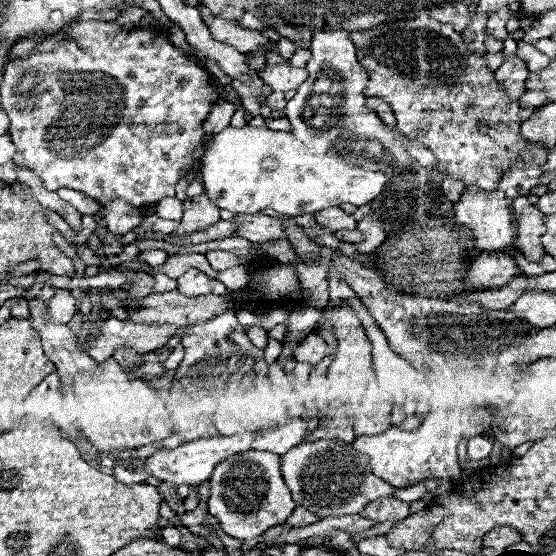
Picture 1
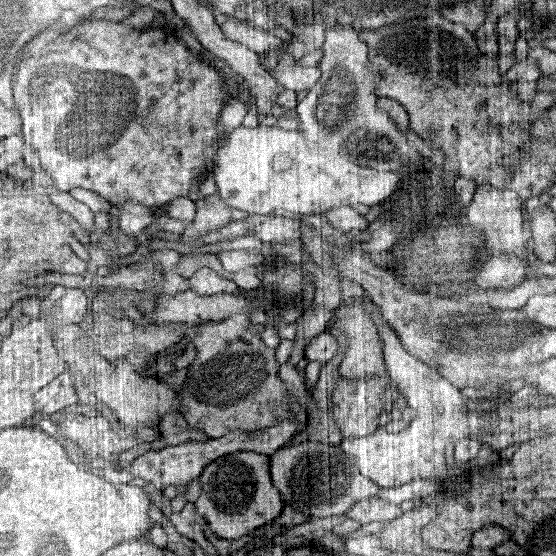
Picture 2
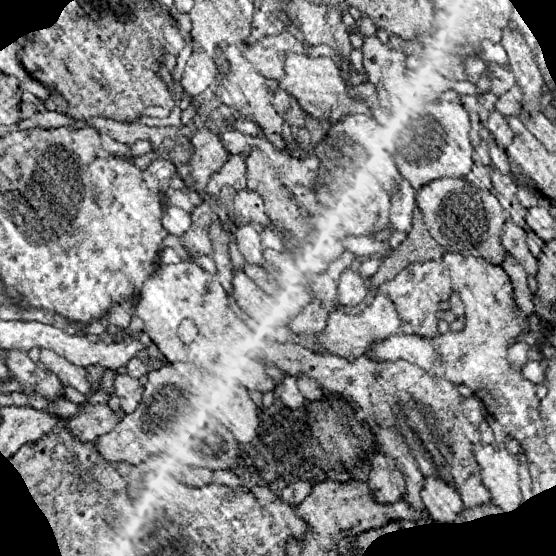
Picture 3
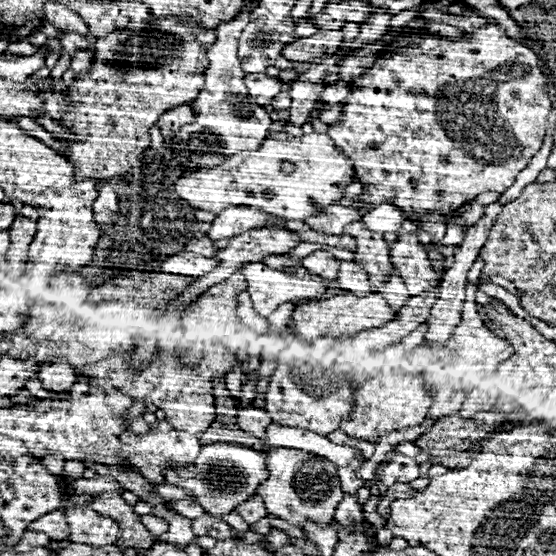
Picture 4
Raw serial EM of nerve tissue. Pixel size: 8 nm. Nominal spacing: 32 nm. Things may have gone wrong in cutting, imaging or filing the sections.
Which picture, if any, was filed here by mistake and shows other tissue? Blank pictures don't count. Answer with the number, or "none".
none

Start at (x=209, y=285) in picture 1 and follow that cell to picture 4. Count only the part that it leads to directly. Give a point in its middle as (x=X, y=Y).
(x=352, y=280)

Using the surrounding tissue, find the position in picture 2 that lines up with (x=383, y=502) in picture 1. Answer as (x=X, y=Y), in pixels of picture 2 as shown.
(x=371, y=502)

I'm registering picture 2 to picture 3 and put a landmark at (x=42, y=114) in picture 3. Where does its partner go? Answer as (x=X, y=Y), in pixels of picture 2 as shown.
(x=21, y=153)

